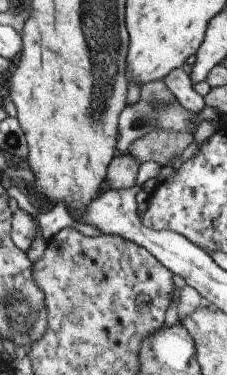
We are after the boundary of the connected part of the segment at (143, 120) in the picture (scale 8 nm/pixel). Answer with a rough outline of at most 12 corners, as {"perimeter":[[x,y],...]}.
{"perimeter":[[138,99],[118,117],[117,152],[155,129],[191,134],[199,124],[177,100]]}

